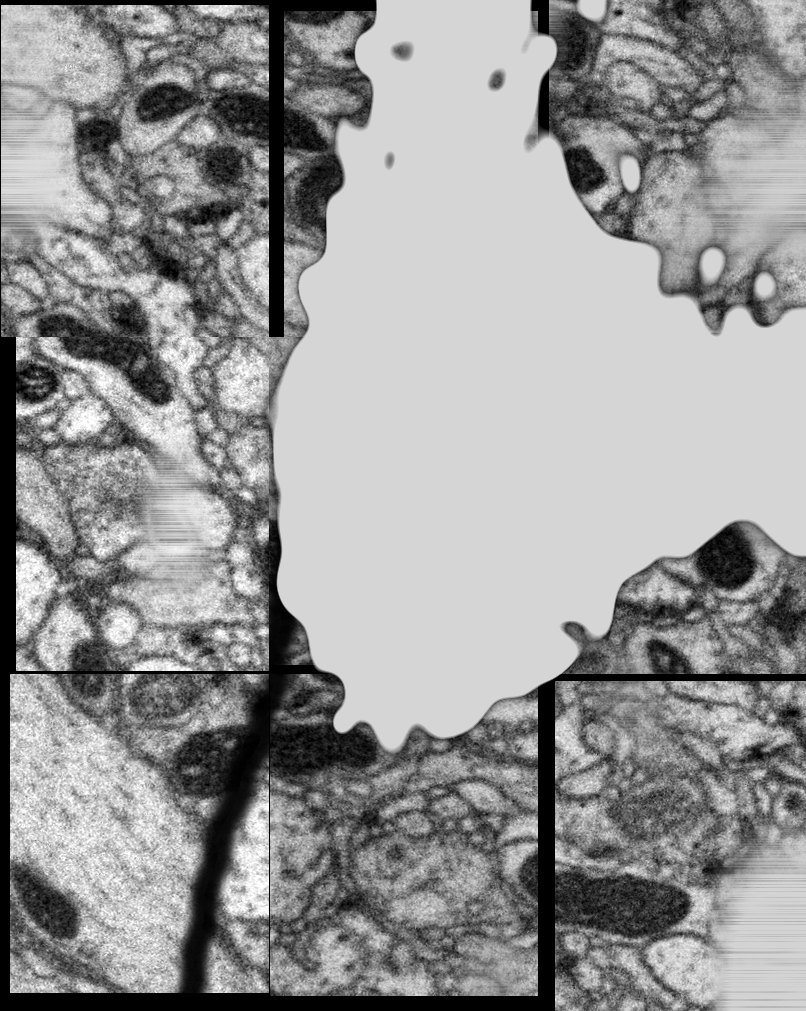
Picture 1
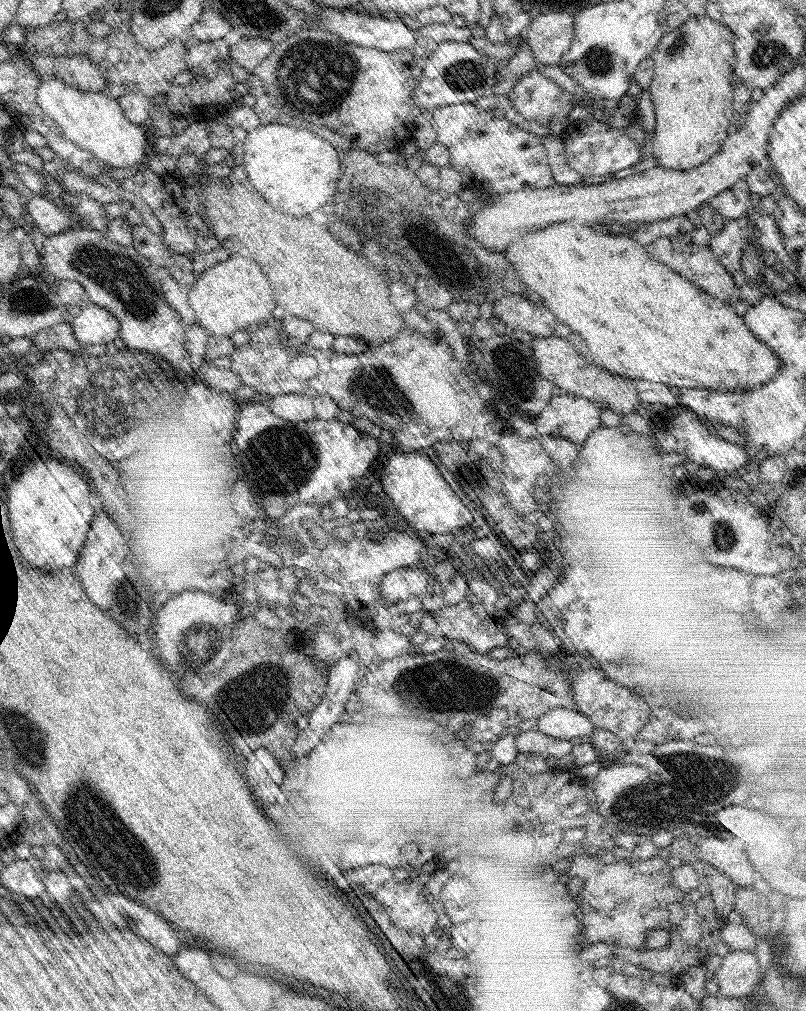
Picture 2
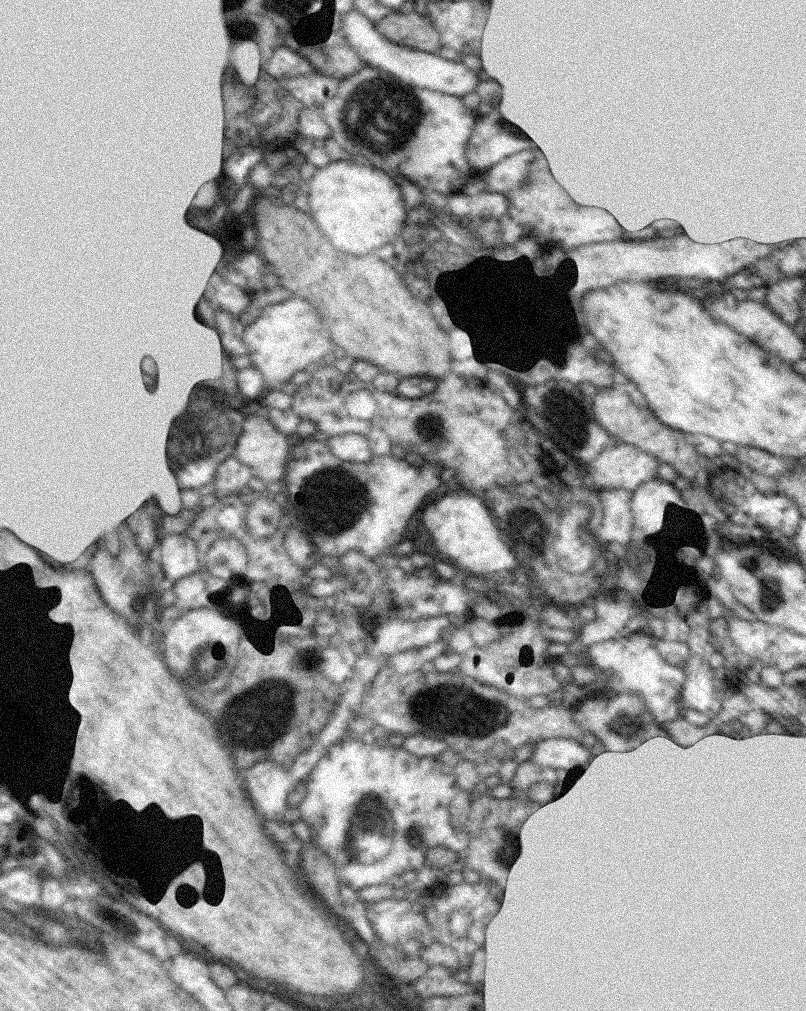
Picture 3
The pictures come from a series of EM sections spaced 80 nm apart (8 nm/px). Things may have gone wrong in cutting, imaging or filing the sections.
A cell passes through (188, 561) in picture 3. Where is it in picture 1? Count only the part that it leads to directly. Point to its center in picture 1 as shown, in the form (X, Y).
(119, 623)

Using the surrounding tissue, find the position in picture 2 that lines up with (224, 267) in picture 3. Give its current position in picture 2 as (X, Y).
(163, 231)

